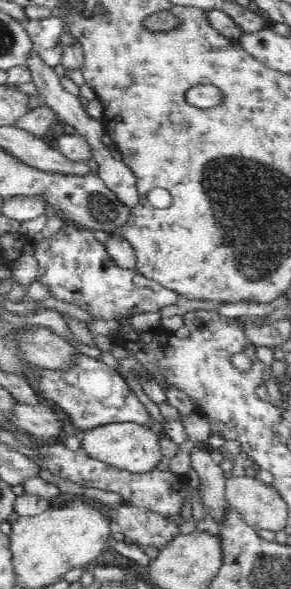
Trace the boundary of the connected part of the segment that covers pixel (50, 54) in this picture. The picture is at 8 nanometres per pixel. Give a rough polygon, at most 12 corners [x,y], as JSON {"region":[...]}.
{"region":[[63,16],[38,17],[24,28],[45,63],[59,66]]}

